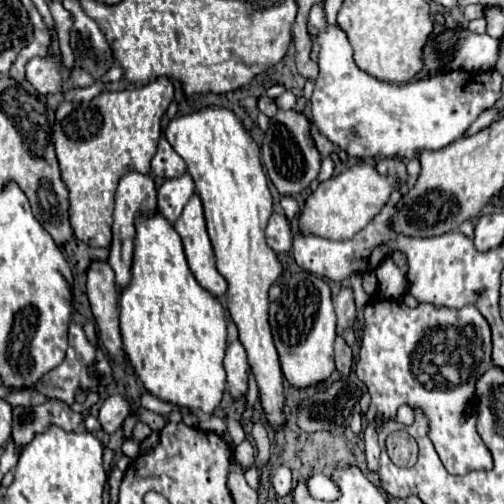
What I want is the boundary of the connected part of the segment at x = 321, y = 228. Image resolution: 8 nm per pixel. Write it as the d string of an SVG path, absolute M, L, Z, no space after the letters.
M355 164L345 172L321 182L319 188L307 196L297 218L299 230L303 234L315 234L331 240L349 240L369 224L369 220L381 210L395 188L399 188L397 178L379 176L369 164Z

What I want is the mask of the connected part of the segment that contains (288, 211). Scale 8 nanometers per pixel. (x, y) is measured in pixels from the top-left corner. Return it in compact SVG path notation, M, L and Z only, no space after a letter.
M282 196L280 200L280 205L289 220L297 217L298 213L300 212L300 207L298 203L291 196Z

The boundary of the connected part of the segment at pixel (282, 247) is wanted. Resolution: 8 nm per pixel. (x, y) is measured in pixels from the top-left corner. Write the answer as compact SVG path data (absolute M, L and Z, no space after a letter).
M271 214L267 224L267 244L277 252L289 252L293 244L293 232L283 214Z

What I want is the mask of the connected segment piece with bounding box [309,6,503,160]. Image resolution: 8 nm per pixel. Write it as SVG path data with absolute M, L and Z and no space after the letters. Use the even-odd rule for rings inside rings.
M315 6L309 14L309 32L313 40L317 40L321 52L319 52L319 78L311 96L311 116L319 128L321 134L325 134L331 142L339 144L341 150L345 150L349 156L355 158L415 158L423 150L441 150L441 146L451 144L453 140L459 140L465 136L469 126L477 120L477 116L485 108L493 108L495 102L503 96L501 84L503 76L497 70L487 72L467 72L467 70L445 70L441 74L435 74L431 78L421 78L417 82L397 86L397 84L385 84L377 78L369 76L367 72L359 70L353 62L353 50L351 44L337 26L329 26L325 22L325 12Z

